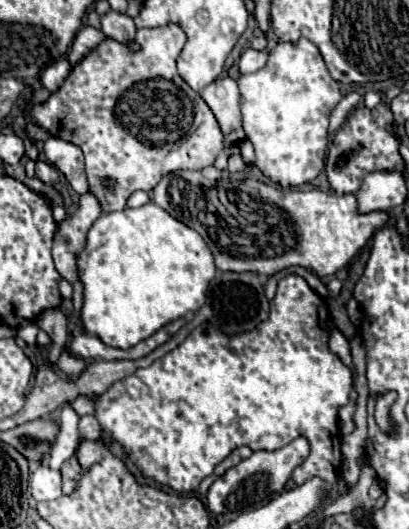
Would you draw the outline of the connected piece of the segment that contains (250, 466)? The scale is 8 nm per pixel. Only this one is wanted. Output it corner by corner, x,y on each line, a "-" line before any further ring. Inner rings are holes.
297,437
289,445
277,449
277,451
255,451
249,459
243,459
239,465
231,467
225,475
221,475
207,493
207,507
211,513
229,513
229,511
249,511
265,505
273,499
275,493
279,493
285,483
289,481
293,469
303,463
309,455
309,441
305,437
-
233,497
233,499
231,499

